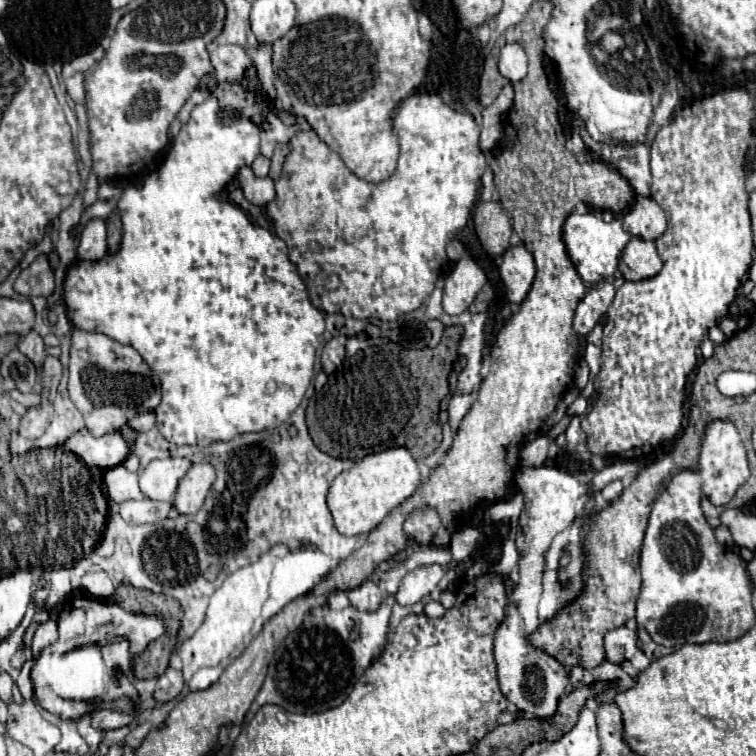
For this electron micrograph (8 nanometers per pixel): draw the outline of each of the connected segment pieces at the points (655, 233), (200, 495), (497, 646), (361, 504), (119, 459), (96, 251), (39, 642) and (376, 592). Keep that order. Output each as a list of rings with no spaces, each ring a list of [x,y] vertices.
[[[636,196],[634,206],[622,214],[622,224],[632,236],[642,240],[656,240],[666,232],[666,216],[664,210],[652,200],[644,196]]]
[[[210,462],[192,464],[190,470],[184,474],[184,478],[178,484],[174,508],[180,514],[196,514],[210,490],[214,478],[216,478],[216,470]]]
[[[618,460],[610,466],[606,466],[602,472],[598,472],[590,482],[580,482],[576,476],[568,474],[568,472],[562,472],[558,468],[550,468],[550,466],[540,466],[540,468],[520,468],[514,476],[522,496],[524,496],[524,508],[522,508],[522,514],[520,514],[520,520],[518,520],[518,534],[516,534],[516,548],[520,552],[520,560],[518,560],[518,570],[516,570],[516,578],[512,580],[512,588],[508,592],[508,606],[506,606],[506,618],[504,622],[500,624],[496,636],[494,636],[494,660],[496,660],[496,666],[498,666],[498,680],[500,680],[500,690],[502,694],[512,702],[516,704],[518,710],[522,712],[528,712],[532,716],[538,716],[538,718],[550,718],[554,716],[556,712],[556,706],[558,706],[558,700],[560,696],[564,694],[564,688],[568,684],[568,670],[550,654],[534,648],[528,640],[526,640],[526,634],[534,632],[540,624],[538,620],[538,602],[540,602],[540,596],[542,596],[542,574],[544,574],[544,564],[546,564],[546,554],[550,550],[550,544],[552,544],[552,538],[566,530],[574,518],[578,516],[580,510],[584,510],[586,502],[590,498],[594,498],[610,480],[622,480],[624,486],[632,484],[632,480],[636,478],[636,474],[640,472],[640,468],[648,464],[646,460]]]
[[[388,448],[368,454],[358,460],[350,470],[338,474],[328,490],[326,502],[332,512],[336,530],[344,536],[370,534],[392,508],[410,498],[420,484],[420,470],[416,460],[406,448]]]
[[[86,428],[74,432],[64,446],[78,458],[82,458],[88,466],[98,468],[114,468],[122,464],[130,452],[120,432],[112,432],[102,438],[92,438]]]
[[[92,218],[84,230],[78,244],[80,260],[100,260],[108,252],[106,244],[106,222],[102,218]]]
[[[48,620],[48,622],[40,624],[38,630],[36,630],[36,634],[34,634],[34,638],[32,638],[32,654],[34,654],[34,658],[36,658],[46,646],[54,644],[56,640],[58,640],[58,626],[56,626],[56,622],[54,622],[54,620]]]
[[[370,578],[364,580],[360,586],[348,590],[346,594],[348,594],[350,604],[360,608],[360,610],[376,610],[380,606],[380,600],[382,600],[380,588]]]

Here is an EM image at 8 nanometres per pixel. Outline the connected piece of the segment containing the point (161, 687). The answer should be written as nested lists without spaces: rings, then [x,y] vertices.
[[[168,668],[168,670],[158,678],[158,684],[156,684],[156,690],[154,690],[156,702],[170,702],[170,700],[174,700],[174,698],[182,692],[182,686],[184,686],[182,672]]]

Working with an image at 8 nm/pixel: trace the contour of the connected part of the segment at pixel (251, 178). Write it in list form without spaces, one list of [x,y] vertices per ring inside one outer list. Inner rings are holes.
[[[242,166],[238,170],[238,182],[242,186],[246,200],[254,206],[266,206],[276,196],[274,182],[270,178],[256,178],[250,166]]]

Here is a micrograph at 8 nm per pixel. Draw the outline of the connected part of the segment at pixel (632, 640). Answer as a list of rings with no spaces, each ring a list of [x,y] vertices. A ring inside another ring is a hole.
[[[620,626],[604,636],[604,648],[606,648],[606,660],[620,664],[622,660],[632,658],[634,652],[638,650],[638,636],[634,630]]]

